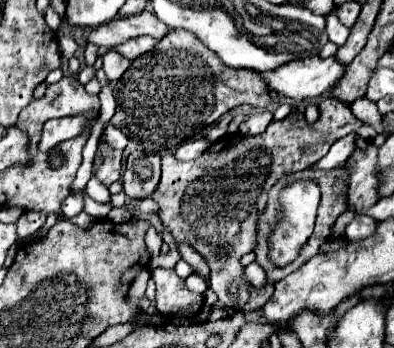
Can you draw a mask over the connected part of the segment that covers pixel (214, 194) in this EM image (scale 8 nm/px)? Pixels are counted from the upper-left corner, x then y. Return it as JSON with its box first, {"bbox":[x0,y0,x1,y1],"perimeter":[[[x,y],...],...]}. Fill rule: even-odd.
{"bbox":[152,98,364,312],"perimeter":[[[326,98],[324,102],[320,102],[320,116],[314,124],[308,124],[304,120],[304,114],[294,110],[286,120],[280,120],[280,122],[272,120],[268,124],[268,128],[258,136],[242,138],[238,134],[232,134],[232,136],[222,138],[220,142],[214,142],[196,160],[180,162],[180,160],[174,160],[172,154],[162,156],[162,178],[160,178],[156,192],[152,194],[154,202],[160,206],[160,220],[166,226],[166,230],[172,234],[176,244],[188,244],[200,256],[204,256],[204,260],[210,266],[210,288],[216,292],[218,302],[222,306],[236,308],[242,312],[256,310],[256,308],[264,306],[272,296],[272,290],[254,288],[246,280],[244,266],[240,264],[240,258],[244,254],[252,252],[256,246],[256,236],[258,236],[256,226],[258,226],[260,216],[266,210],[266,198],[268,198],[270,188],[280,178],[286,178],[286,176],[318,162],[338,138],[358,132],[362,126],[364,126],[364,122],[354,118],[354,114],[348,110],[348,106],[344,106],[340,100]]]}

